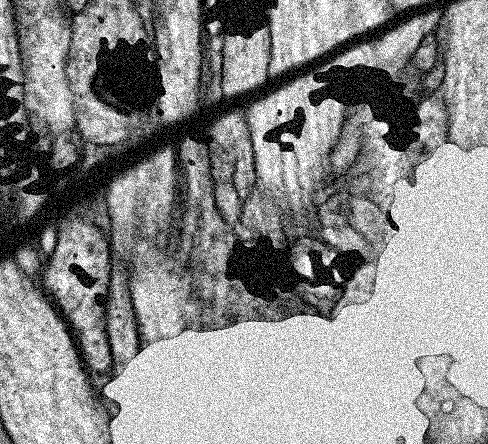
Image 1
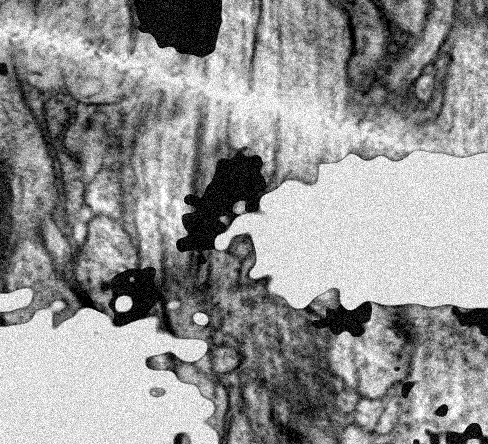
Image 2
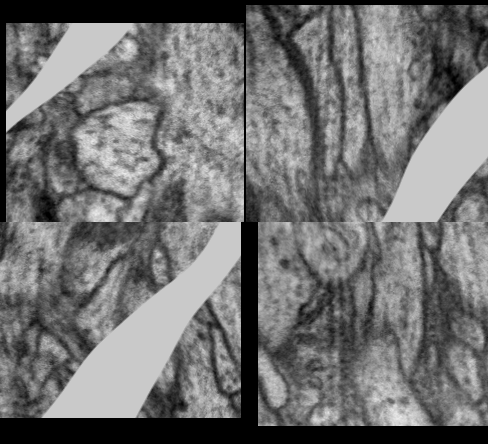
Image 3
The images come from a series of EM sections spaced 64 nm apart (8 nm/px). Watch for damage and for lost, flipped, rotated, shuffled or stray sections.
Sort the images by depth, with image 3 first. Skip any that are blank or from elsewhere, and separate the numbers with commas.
3, 1, 2

